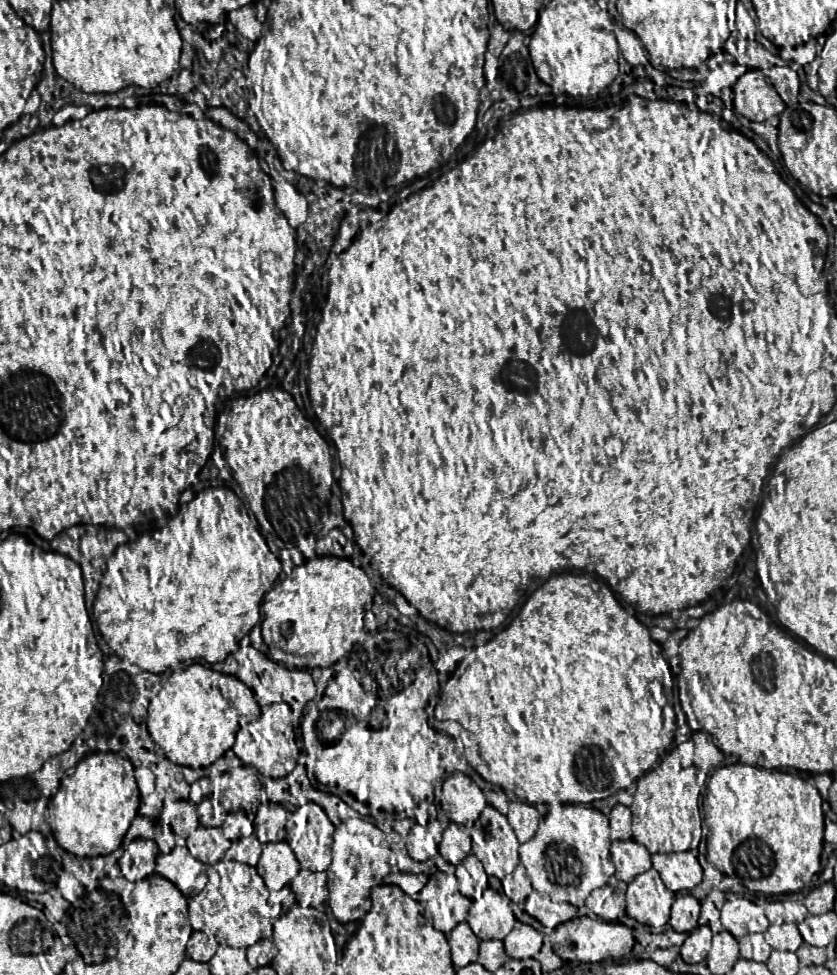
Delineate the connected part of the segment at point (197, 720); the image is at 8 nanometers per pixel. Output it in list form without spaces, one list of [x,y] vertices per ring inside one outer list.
[[[194,663],[190,667],[186,667],[184,671],[174,671],[168,681],[162,685],[160,693],[150,701],[148,707],[148,733],[152,737],[152,741],[160,747],[162,755],[180,765],[180,767],[192,767],[192,769],[200,769],[200,767],[208,767],[214,761],[218,761],[232,745],[234,745],[234,737],[236,731],[242,727],[242,723],[254,721],[260,715],[258,703],[254,699],[254,693],[240,683],[236,677],[230,675],[222,675],[218,671],[206,669],[200,663]]]

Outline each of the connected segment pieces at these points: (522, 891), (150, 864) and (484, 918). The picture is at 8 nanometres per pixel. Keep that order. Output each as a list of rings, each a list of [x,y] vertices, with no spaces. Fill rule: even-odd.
[[[518,865],[514,869],[514,873],[510,873],[508,877],[502,879],[502,889],[504,889],[504,895],[512,903],[522,903],[532,893],[532,883],[522,865]]]
[[[136,839],[122,847],[118,867],[124,879],[140,881],[154,871],[154,861],[158,857],[158,847],[154,841]]]
[[[488,887],[480,899],[472,901],[466,923],[478,939],[502,941],[512,931],[516,919],[510,909],[510,901]]]

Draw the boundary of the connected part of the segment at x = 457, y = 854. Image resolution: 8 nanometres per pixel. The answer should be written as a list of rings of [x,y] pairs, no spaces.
[[[448,823],[444,833],[442,833],[442,841],[440,841],[440,855],[452,863],[452,865],[458,865],[464,857],[470,855],[470,843],[472,839],[464,833],[464,829],[456,823]]]

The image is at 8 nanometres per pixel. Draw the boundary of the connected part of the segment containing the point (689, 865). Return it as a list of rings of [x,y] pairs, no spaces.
[[[692,851],[654,853],[652,865],[672,893],[690,891],[704,879],[704,871],[698,863],[698,857]]]

